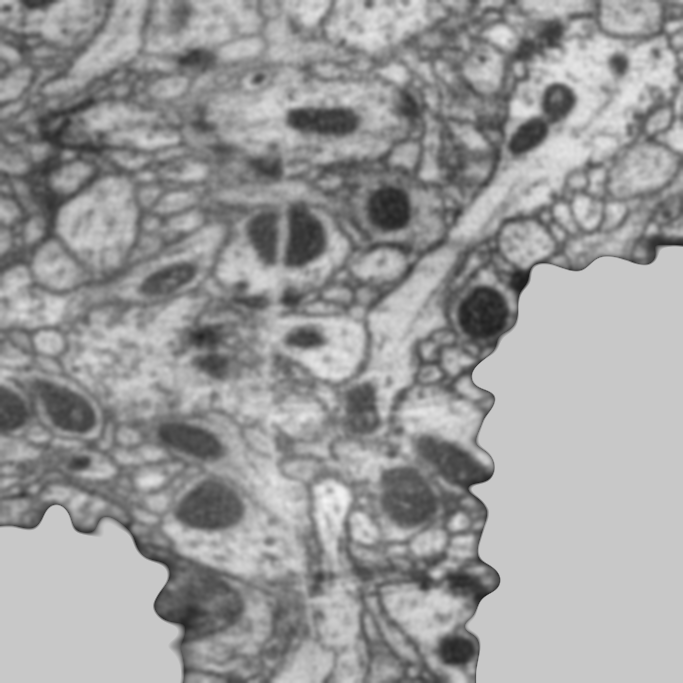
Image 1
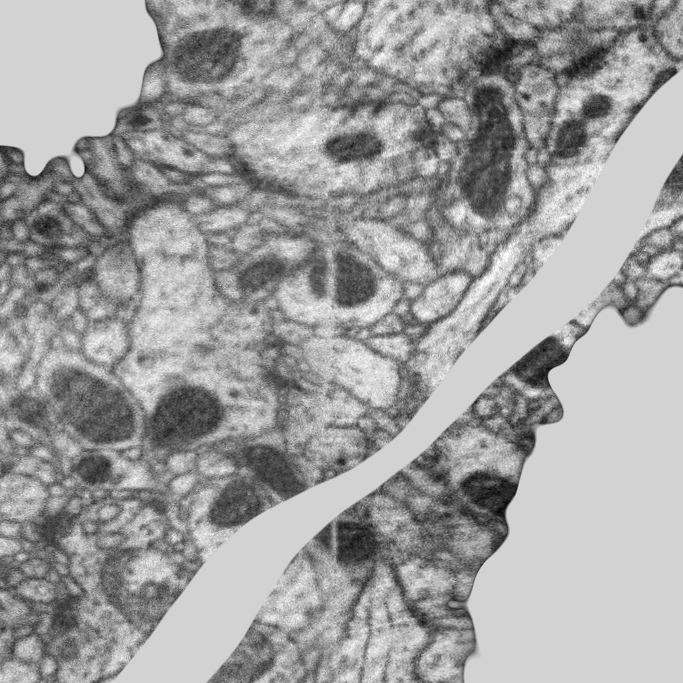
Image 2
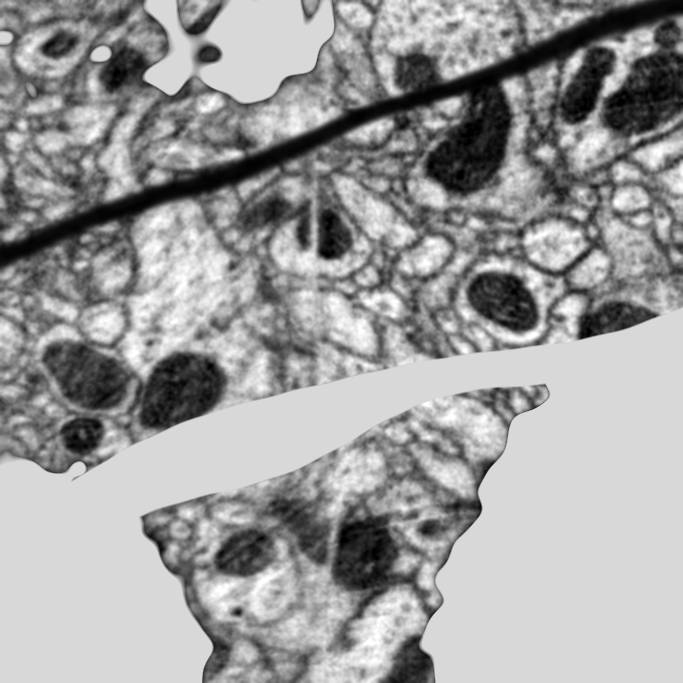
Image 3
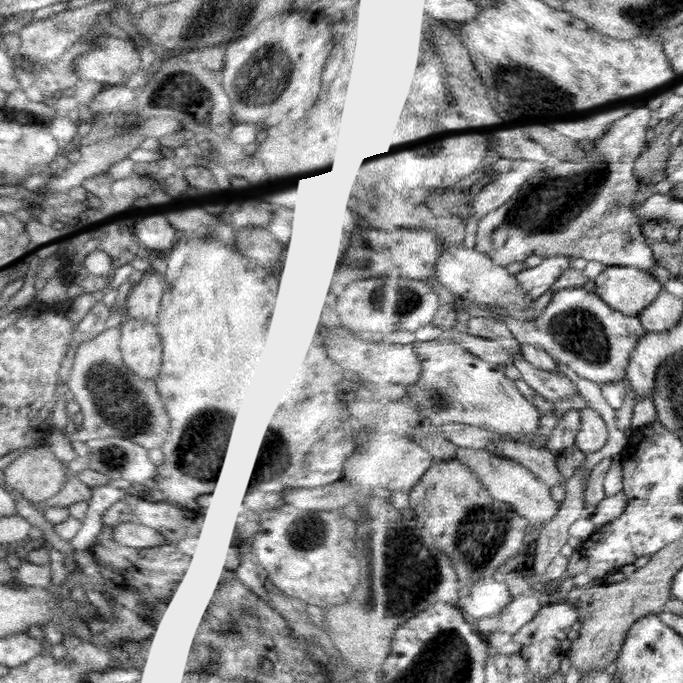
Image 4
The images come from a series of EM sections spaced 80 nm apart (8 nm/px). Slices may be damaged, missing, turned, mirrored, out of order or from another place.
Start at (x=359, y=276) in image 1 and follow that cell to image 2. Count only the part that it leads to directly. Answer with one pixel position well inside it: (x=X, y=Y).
(x=444, y=297)

